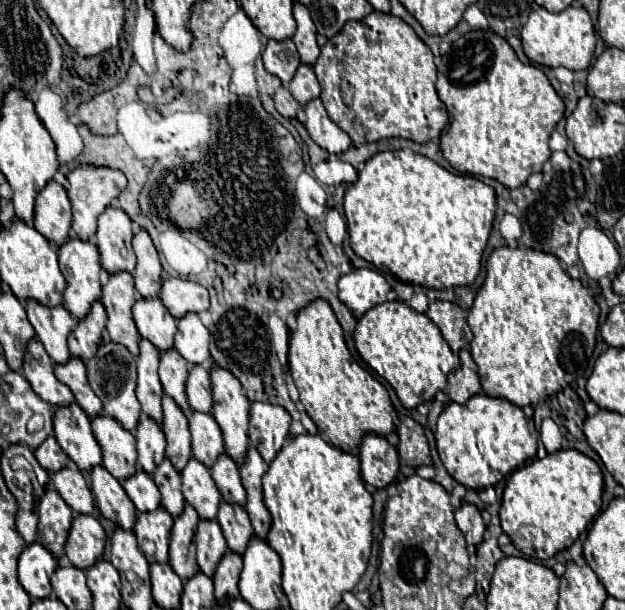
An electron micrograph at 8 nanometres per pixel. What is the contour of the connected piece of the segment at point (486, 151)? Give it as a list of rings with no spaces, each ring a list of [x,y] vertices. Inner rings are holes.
[[[469,31],[465,35],[461,35],[457,41],[453,41],[451,45],[451,53],[441,57],[441,65],[439,65],[439,73],[437,73],[437,93],[439,93],[439,99],[447,105],[447,111],[449,111],[449,125],[441,131],[441,151],[445,155],[445,159],[451,163],[451,167],[459,173],[465,173],[465,175],[481,175],[481,177],[491,177],[491,179],[497,179],[499,183],[503,183],[505,187],[509,189],[515,189],[515,187],[521,187],[525,185],[527,177],[535,171],[541,171],[543,163],[551,157],[551,151],[549,151],[549,135],[553,133],[555,125],[559,123],[559,119],[563,117],[565,113],[565,105],[561,101],[561,97],[557,95],[557,91],[551,87],[547,75],[537,67],[537,65],[525,65],[519,61],[517,53],[513,51],[513,47],[495,31]]]

